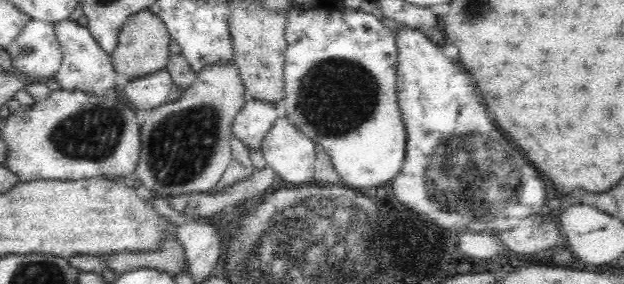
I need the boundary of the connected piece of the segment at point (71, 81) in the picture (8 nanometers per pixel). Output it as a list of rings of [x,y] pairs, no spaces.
[[[67,18],[54,23],[54,30],[62,49],[62,62],[55,75],[61,90],[79,90],[98,96],[113,93],[116,73],[110,55],[103,51],[89,28]]]

